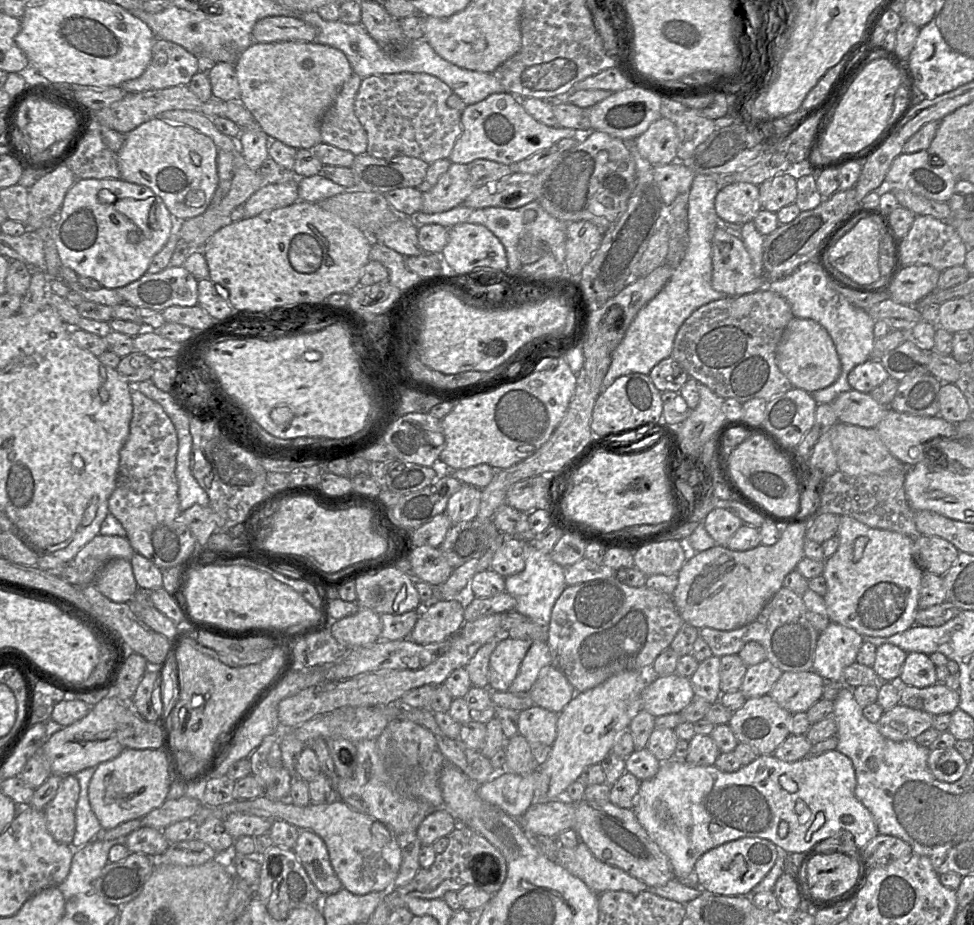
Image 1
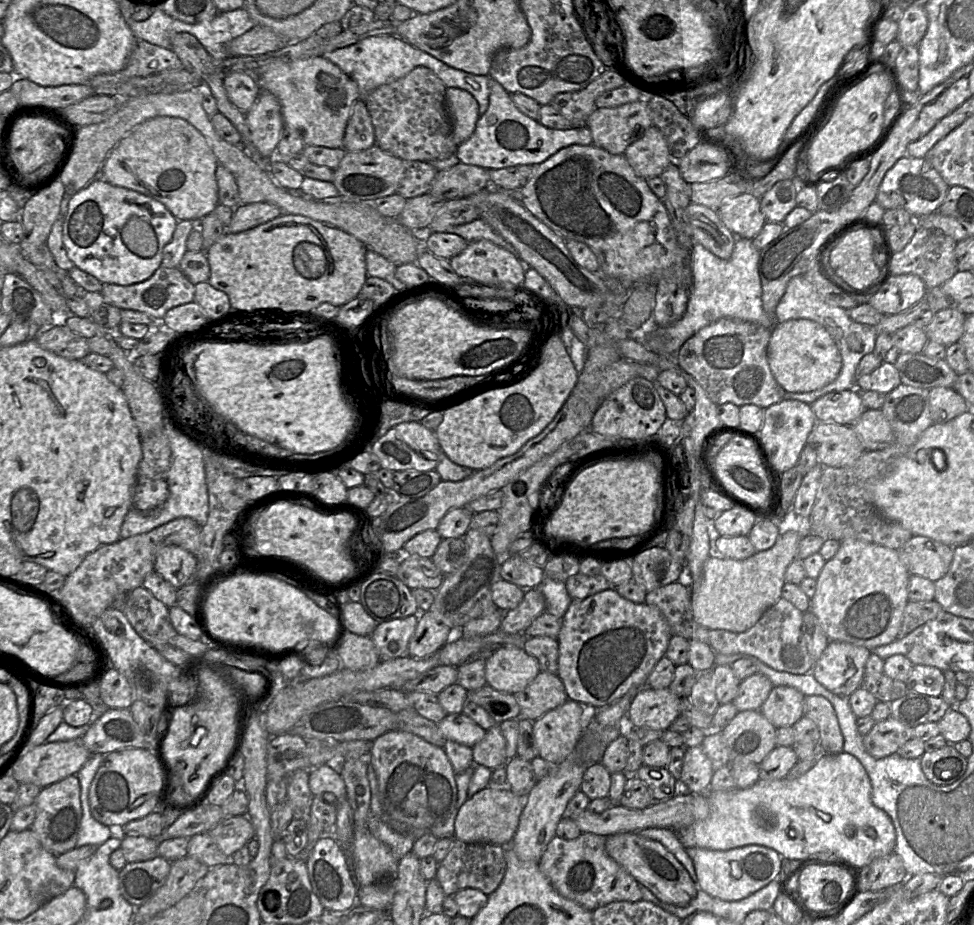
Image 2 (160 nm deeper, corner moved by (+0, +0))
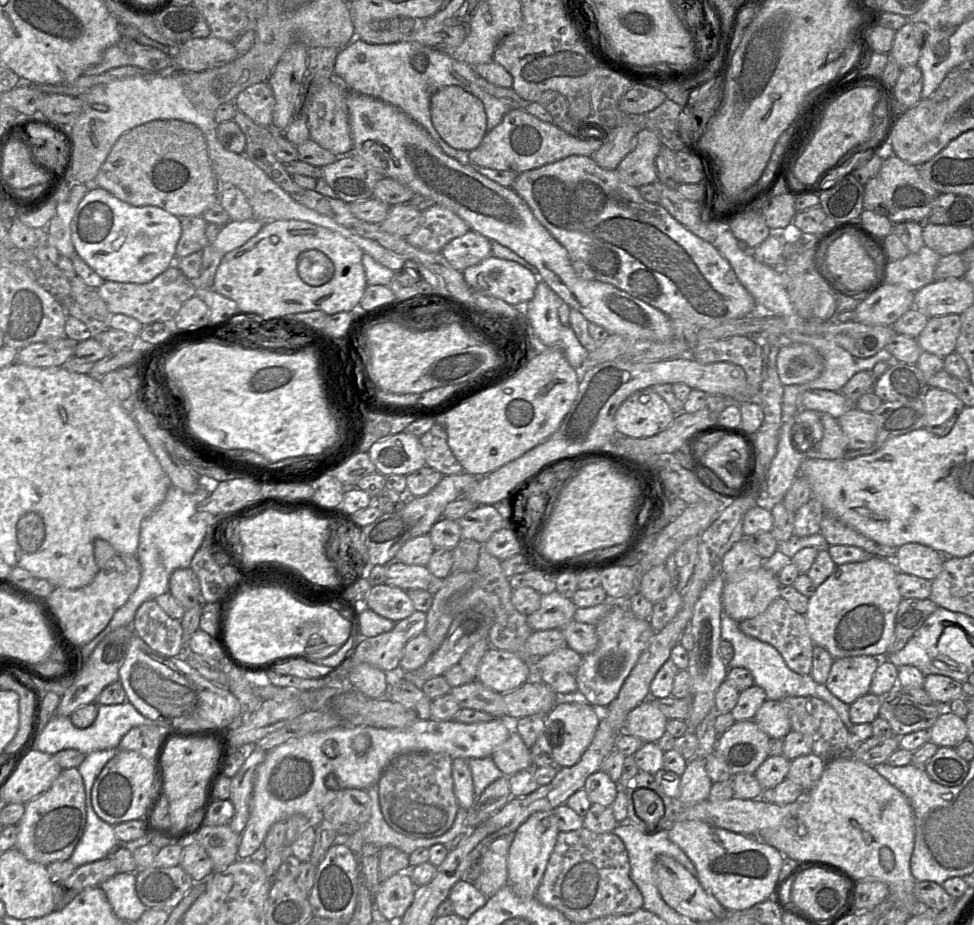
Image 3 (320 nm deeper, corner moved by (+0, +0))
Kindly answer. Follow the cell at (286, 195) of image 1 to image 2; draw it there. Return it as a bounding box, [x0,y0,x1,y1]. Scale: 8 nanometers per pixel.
[226,202,282,233]

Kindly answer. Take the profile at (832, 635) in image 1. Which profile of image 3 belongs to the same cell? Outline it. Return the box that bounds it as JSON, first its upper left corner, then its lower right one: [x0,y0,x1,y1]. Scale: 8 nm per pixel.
[825,655,881,705]

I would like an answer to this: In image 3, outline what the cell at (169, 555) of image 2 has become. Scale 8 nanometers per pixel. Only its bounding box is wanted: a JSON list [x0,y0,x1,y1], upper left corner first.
[169,567,202,610]

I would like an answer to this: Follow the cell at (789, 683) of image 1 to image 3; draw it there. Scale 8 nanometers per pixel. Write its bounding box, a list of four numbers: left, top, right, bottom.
[753,699,792,739]

